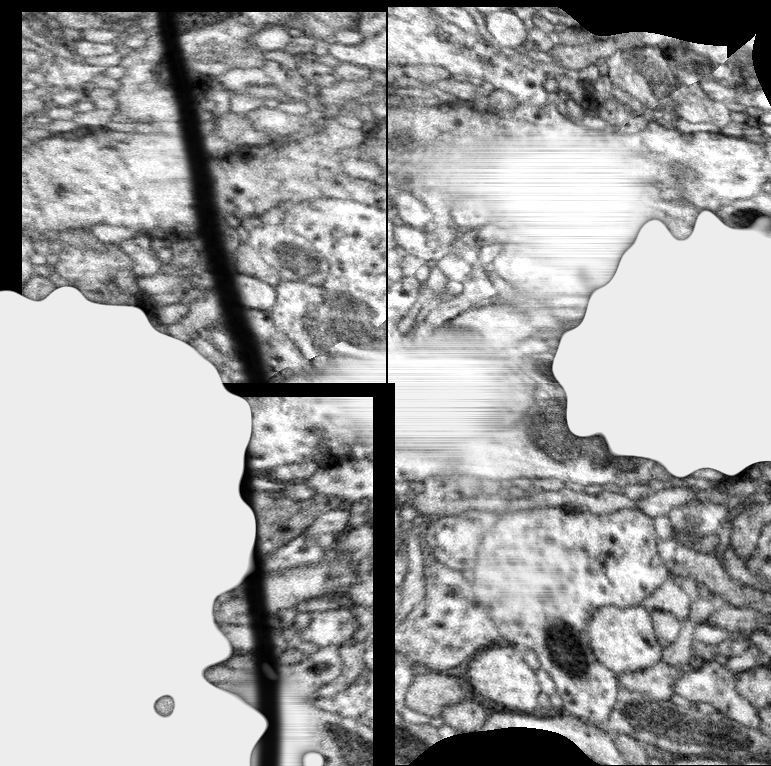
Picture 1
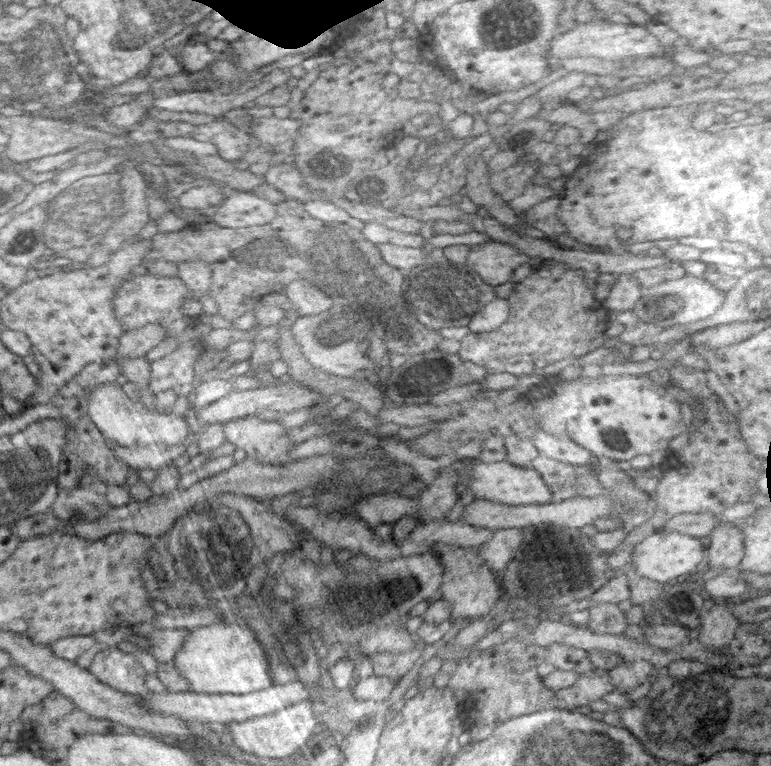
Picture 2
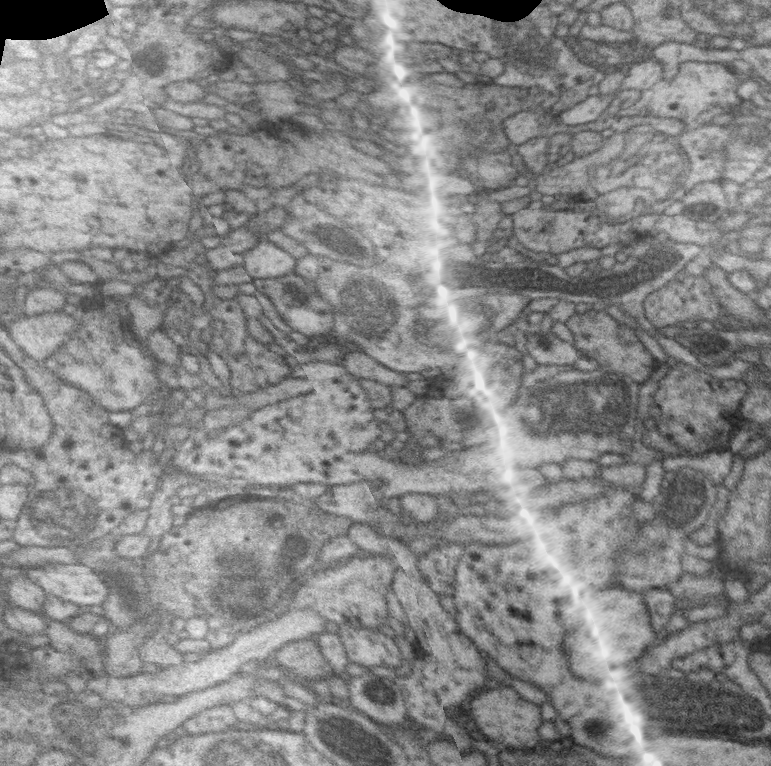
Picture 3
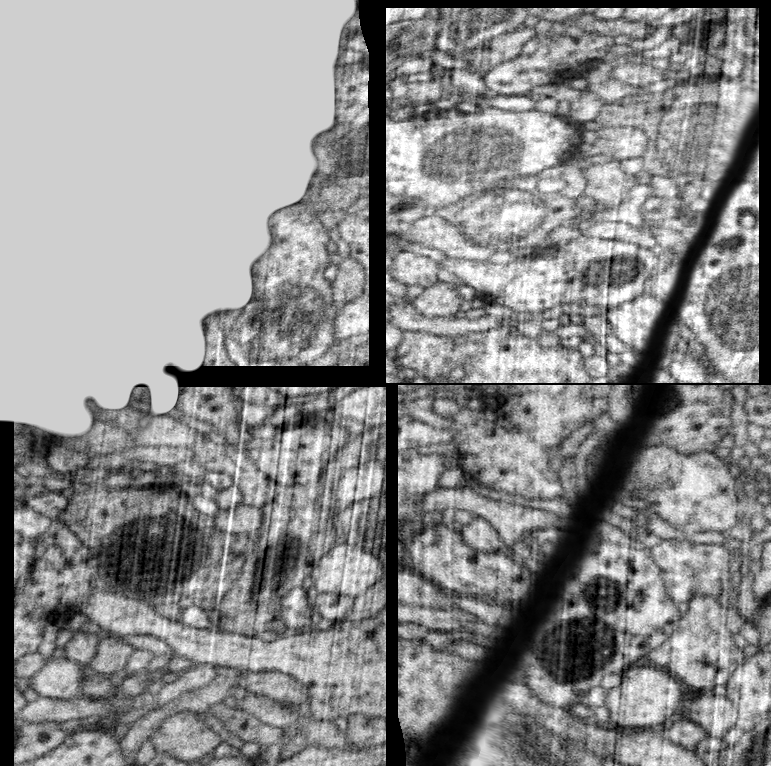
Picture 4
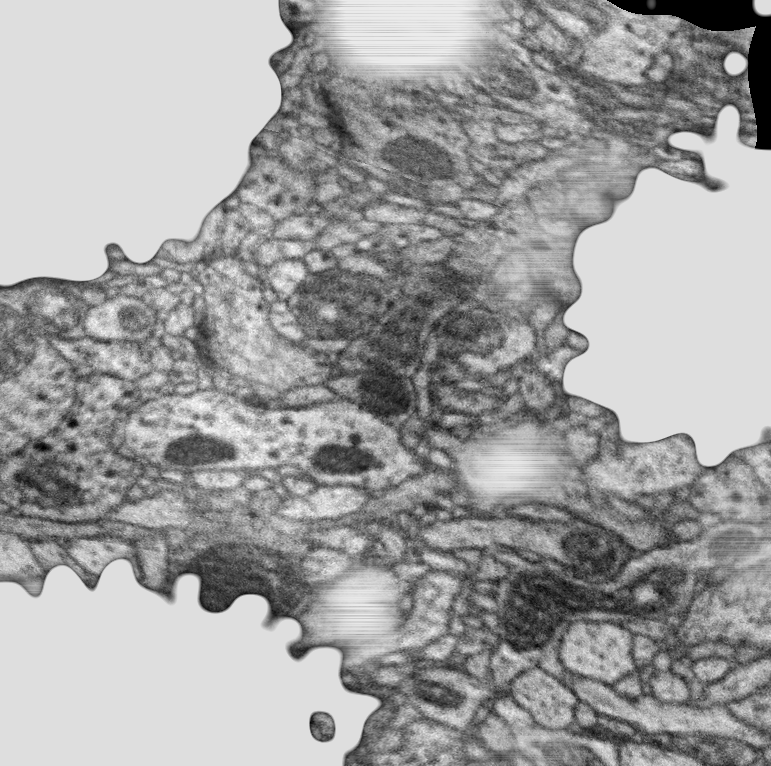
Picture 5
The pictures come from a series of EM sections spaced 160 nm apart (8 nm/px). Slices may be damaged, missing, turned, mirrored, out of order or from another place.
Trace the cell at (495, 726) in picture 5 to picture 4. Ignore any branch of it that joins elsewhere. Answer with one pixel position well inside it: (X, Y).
(713, 715)

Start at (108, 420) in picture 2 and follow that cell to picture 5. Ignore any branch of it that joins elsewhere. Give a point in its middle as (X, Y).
(631, 465)

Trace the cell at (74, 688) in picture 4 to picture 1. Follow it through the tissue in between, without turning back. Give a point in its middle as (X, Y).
(299, 681)

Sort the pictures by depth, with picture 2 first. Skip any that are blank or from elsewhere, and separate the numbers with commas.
2, 5, 3, 1, 4

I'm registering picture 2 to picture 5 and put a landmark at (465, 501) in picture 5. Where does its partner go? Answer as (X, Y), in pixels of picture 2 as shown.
(322, 490)

